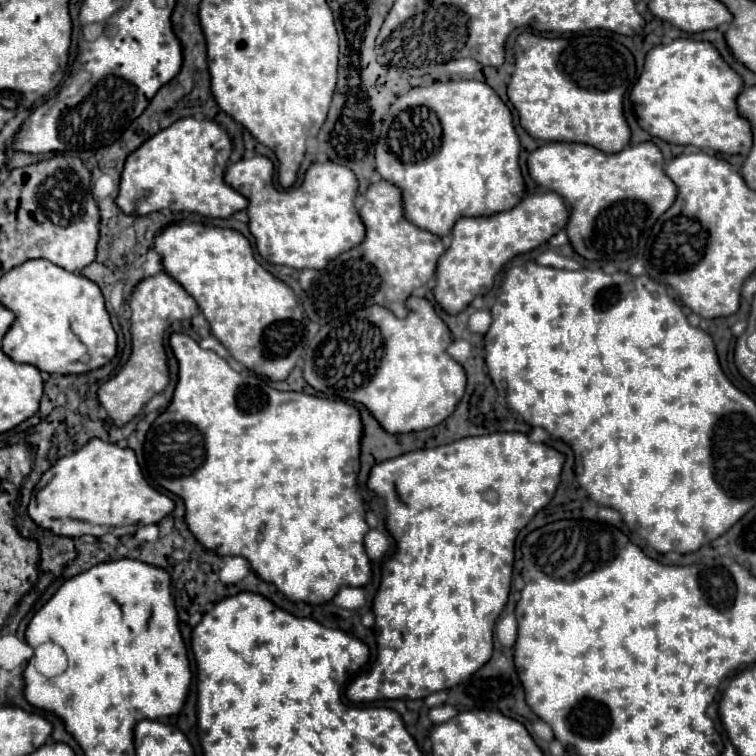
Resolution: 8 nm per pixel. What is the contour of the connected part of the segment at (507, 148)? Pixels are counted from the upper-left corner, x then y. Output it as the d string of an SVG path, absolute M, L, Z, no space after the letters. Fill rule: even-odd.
M474 79L438 81L398 97L384 117L376 143L376 171L402 189L406 219L438 237L446 237L464 215L494 215L516 207L524 197L518 157L520 137L512 123L512 111L488 83Z

